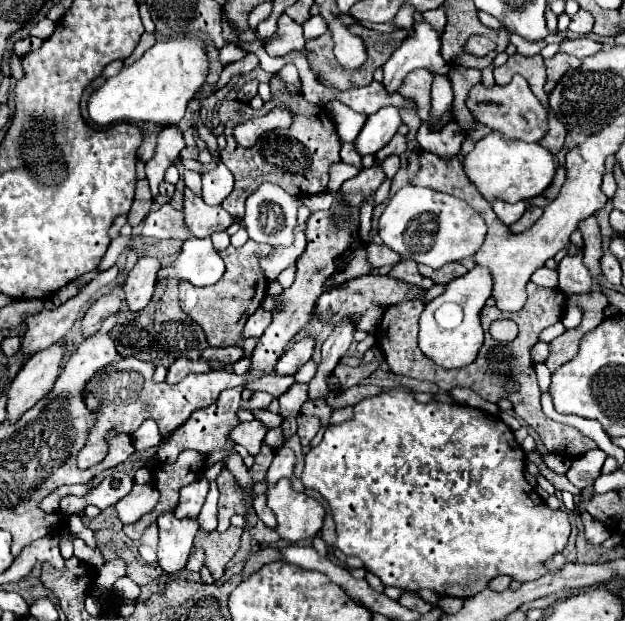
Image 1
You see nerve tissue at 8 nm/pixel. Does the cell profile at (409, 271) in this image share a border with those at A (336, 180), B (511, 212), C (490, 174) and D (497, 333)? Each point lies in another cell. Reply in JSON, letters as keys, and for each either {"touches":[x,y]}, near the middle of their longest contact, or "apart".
{"A":"apart","B":"apart","C":"apart","D":"apart"}

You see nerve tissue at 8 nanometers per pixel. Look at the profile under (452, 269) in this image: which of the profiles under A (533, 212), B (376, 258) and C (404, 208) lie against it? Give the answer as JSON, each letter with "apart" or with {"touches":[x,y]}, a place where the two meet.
{"A":"apart","B":"apart","C":{"touches":[438,267]}}

